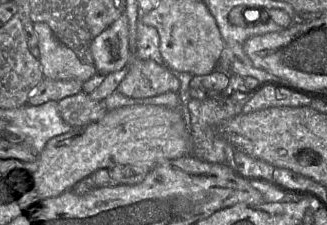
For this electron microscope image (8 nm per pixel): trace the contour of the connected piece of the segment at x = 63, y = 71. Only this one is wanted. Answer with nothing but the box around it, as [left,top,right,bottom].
[33,22,97,82]

